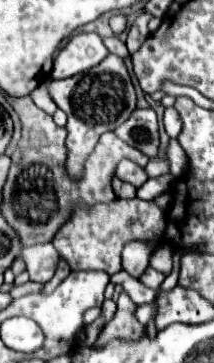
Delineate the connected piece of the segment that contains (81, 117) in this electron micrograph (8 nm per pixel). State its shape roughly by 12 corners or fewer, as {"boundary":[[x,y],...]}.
{"boundary":[[121,57],[51,81],[67,113],[67,171],[135,109]]}

